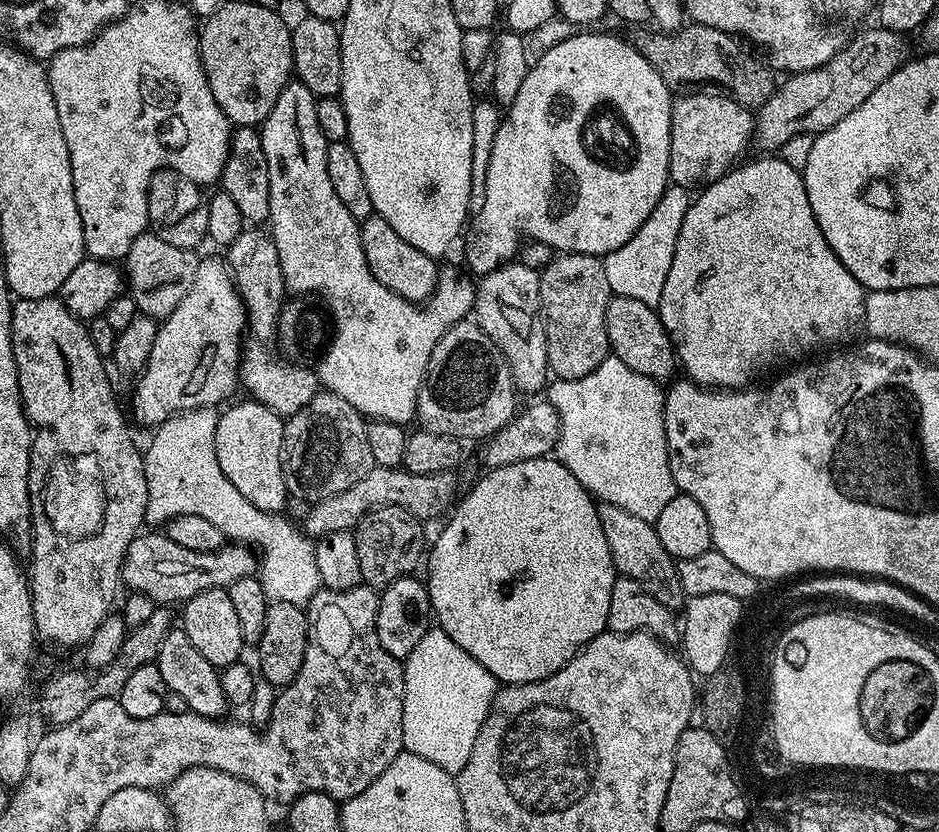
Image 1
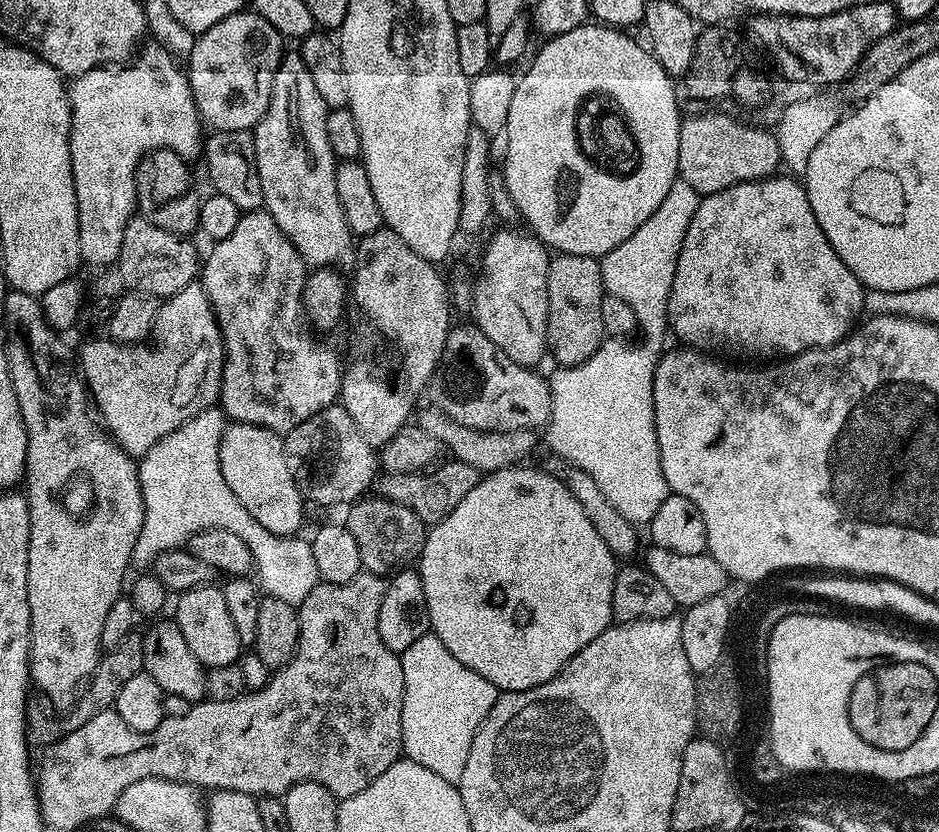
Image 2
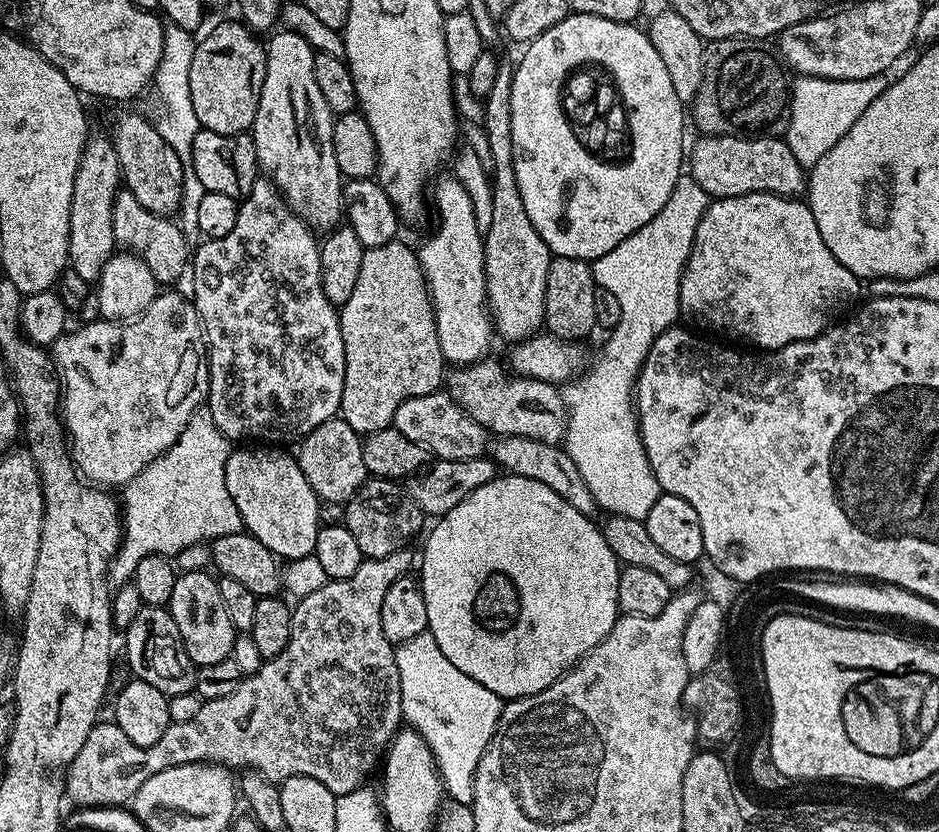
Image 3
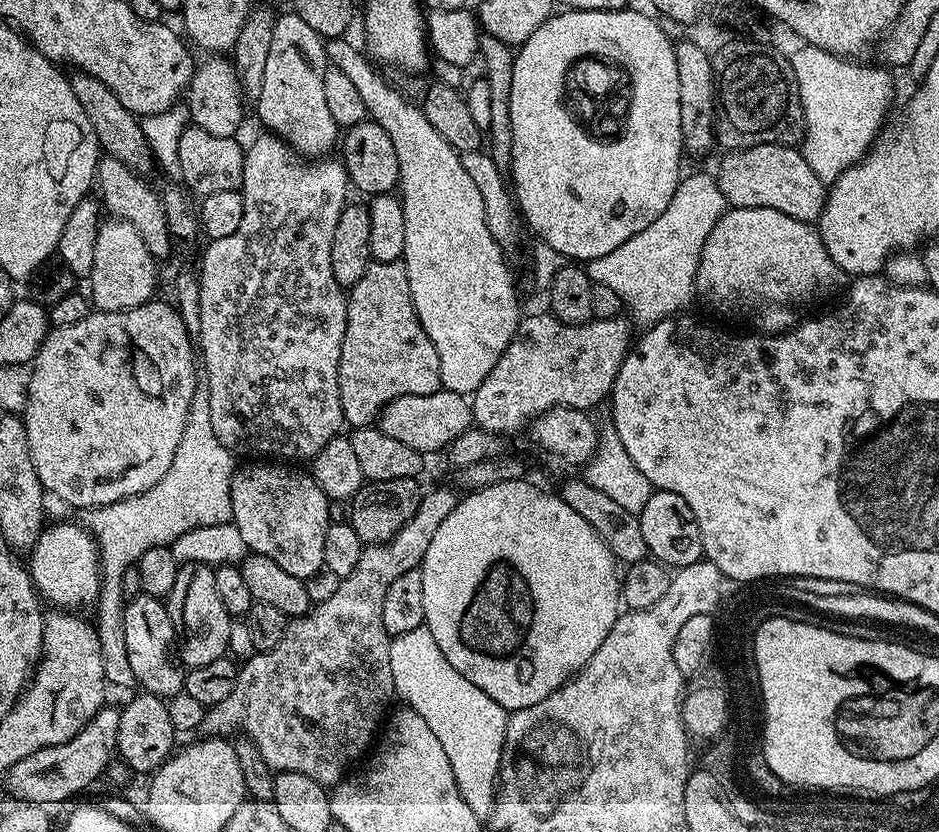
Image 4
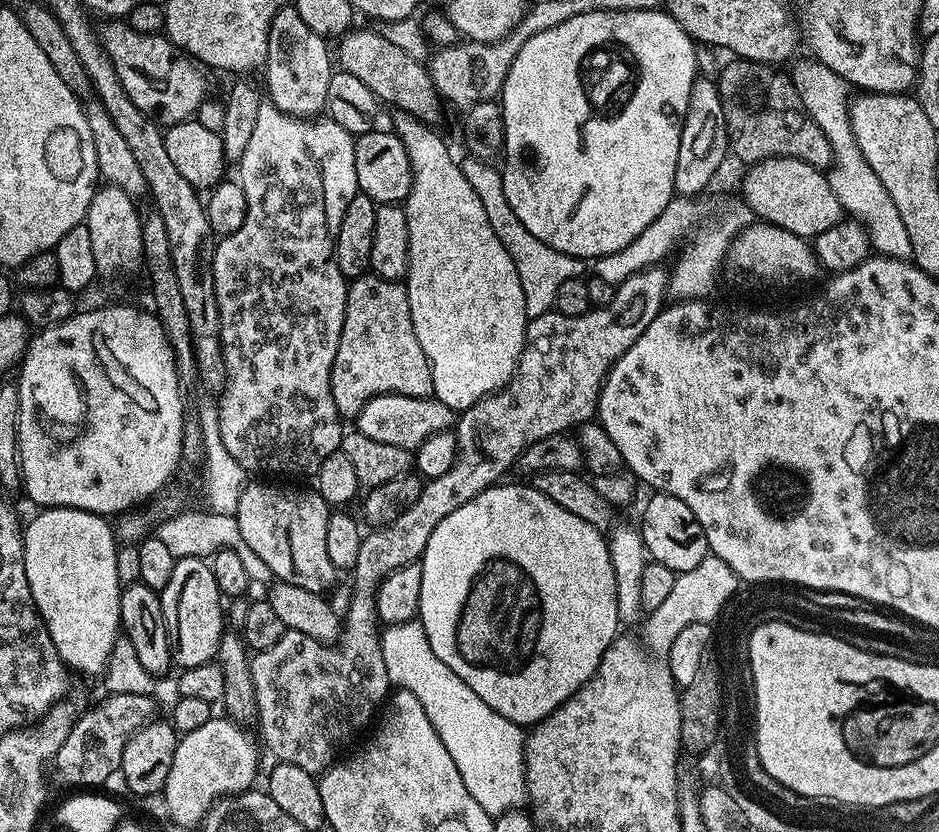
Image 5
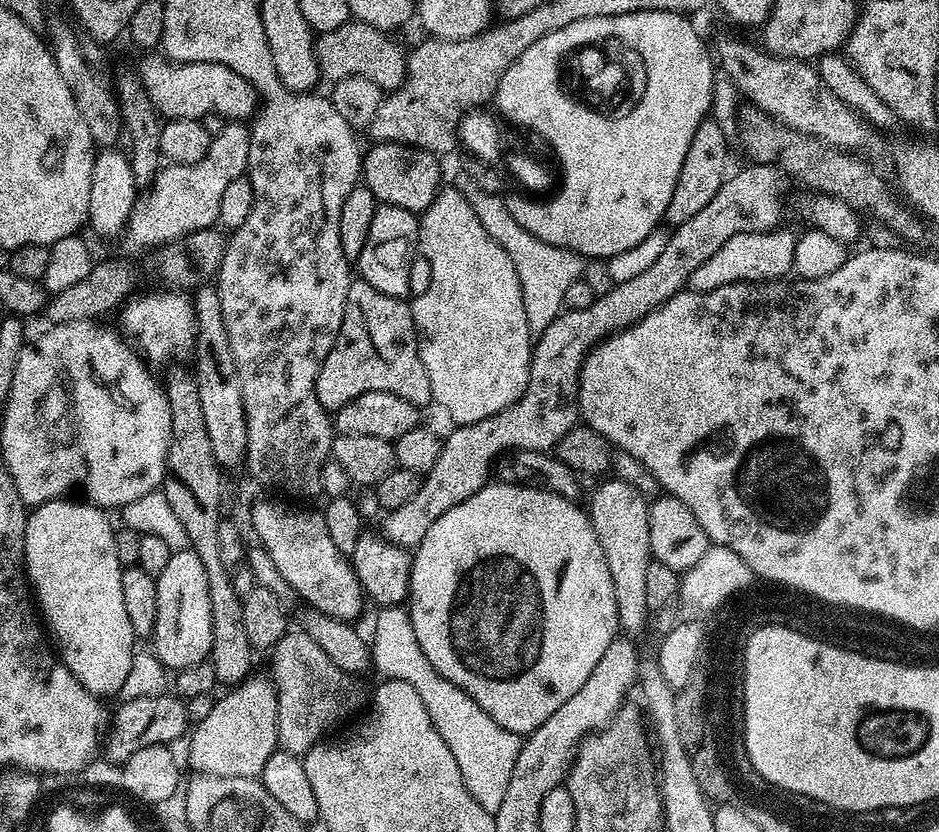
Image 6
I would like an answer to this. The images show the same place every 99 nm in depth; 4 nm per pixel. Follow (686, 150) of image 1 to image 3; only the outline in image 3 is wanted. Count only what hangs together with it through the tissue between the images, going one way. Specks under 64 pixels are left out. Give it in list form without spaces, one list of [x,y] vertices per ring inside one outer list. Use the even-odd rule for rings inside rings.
[[[705,136],[690,148],[690,175],[710,198],[773,192],[799,197],[806,188],[806,170],[780,136]]]

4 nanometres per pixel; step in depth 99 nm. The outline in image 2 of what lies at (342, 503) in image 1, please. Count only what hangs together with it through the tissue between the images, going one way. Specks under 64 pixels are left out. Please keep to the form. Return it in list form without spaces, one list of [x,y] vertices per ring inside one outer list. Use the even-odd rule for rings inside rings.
[[[449,459],[423,472],[410,474],[384,472],[375,481],[374,492],[375,495],[382,496],[390,502],[398,502],[414,510],[414,514],[418,514],[418,518],[422,518],[425,525],[431,526],[437,524],[442,518],[446,518],[450,510],[454,510],[454,506],[458,506],[458,502],[462,502],[462,498],[466,498],[466,494],[470,494],[474,486],[478,486],[481,475],[482,473],[474,466],[466,466],[466,462],[461,460]]]

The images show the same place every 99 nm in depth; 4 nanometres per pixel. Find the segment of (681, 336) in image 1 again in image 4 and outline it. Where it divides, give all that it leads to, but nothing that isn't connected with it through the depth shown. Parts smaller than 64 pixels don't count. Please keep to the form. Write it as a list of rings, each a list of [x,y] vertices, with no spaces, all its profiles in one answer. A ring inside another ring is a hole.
[[[754,206],[753,208],[734,208],[729,207],[725,211],[722,218],[718,218],[718,222],[714,226],[714,230],[710,230],[710,234],[706,238],[706,246],[702,246],[702,258],[698,262],[698,274],[696,275],[696,296],[704,299],[714,311],[720,316],[733,316],[736,320],[749,320],[753,324],[753,329],[760,330],[765,324],[765,329],[772,330],[779,326],[781,329],[787,330],[797,323],[796,308],[800,308],[803,304],[808,304],[811,300],[816,300],[819,296],[832,296],[836,291],[847,289],[850,283],[850,277],[847,272],[843,272],[838,266],[838,262],[834,262],[834,258],[830,258],[830,250],[826,250],[826,246],[822,242],[819,231],[809,221],[799,220],[790,214],[782,214],[782,210],[774,210],[773,208],[763,208],[762,206]]]

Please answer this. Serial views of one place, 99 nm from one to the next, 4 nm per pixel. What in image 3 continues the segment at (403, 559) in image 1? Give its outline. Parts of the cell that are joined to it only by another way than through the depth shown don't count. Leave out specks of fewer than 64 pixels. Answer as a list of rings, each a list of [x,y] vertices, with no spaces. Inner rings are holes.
[[[369,479],[353,494],[351,500],[343,505],[342,523],[354,534],[358,542],[358,550],[362,550],[365,558],[386,558],[386,554],[405,551],[408,543],[420,532],[426,523],[424,511],[412,500],[407,487],[394,480]]]

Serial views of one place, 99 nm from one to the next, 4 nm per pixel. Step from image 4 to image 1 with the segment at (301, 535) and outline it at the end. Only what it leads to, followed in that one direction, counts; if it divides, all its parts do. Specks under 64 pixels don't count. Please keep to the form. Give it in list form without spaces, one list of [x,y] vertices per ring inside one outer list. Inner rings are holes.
[[[244,398],[241,404],[236,403],[229,403],[223,409],[225,412],[218,415],[218,430],[214,430],[214,454],[218,454],[218,466],[222,466],[222,474],[226,474],[230,483],[249,502],[254,502],[258,510],[283,513],[284,503],[290,500],[284,481],[285,417],[251,398]]]

